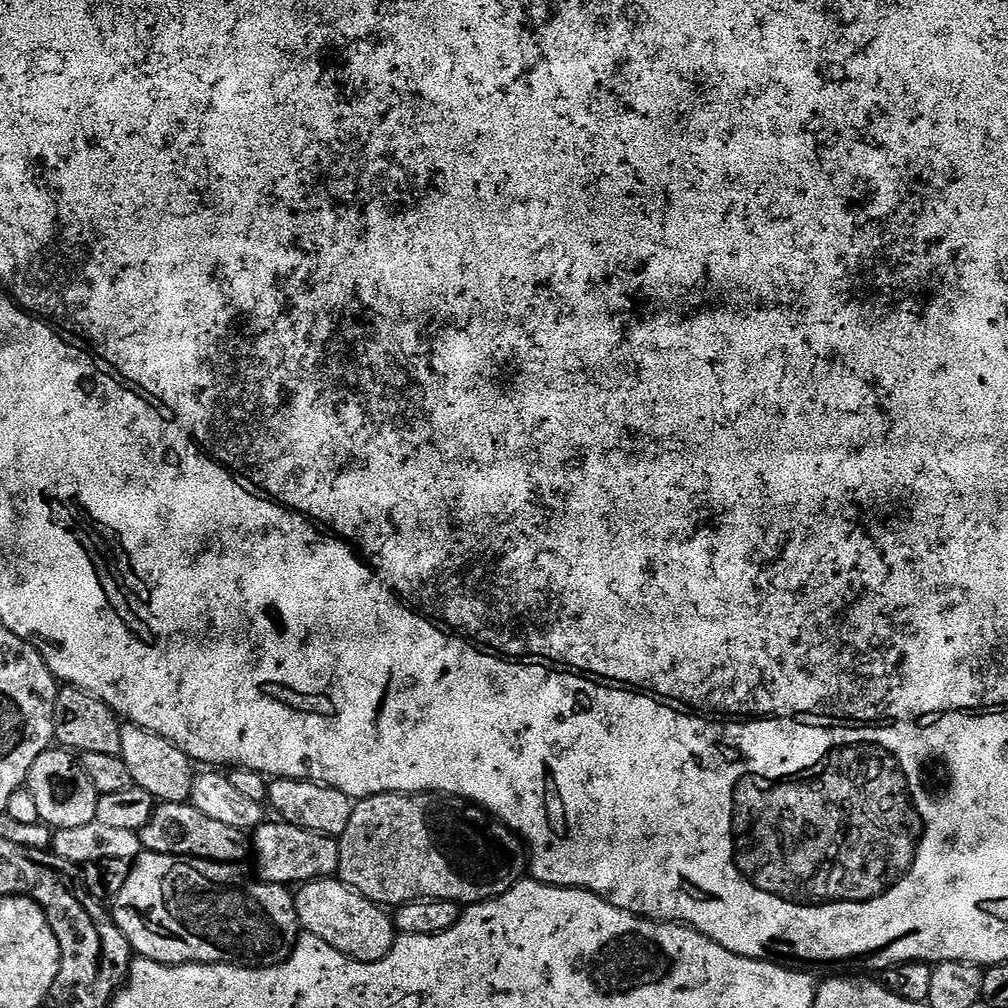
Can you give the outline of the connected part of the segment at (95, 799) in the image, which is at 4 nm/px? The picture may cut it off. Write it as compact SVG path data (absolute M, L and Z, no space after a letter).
M53 746L38 754L34 766L30 766L26 786L30 794L34 794L40 823L48 825L50 829L74 830L74 826L96 823L101 795L96 791L94 782L90 782L86 770L82 770L79 759L69 749Z

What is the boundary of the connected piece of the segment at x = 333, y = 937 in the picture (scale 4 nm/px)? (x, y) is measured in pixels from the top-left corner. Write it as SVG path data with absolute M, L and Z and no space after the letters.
M321 878L310 880L295 889L298 922L304 932L322 938L322 942L334 946L343 956L363 964L378 962L390 954L396 937L396 925L393 917L388 916L383 907L368 900L356 892L349 884L339 878Z

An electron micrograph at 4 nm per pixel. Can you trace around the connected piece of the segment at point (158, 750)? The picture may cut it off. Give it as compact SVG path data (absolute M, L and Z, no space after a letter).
M125 723L122 727L122 750L119 756L130 769L133 785L146 794L150 794L161 804L186 804L192 795L194 779L193 761L176 744L171 744L166 738L154 734L137 724Z

